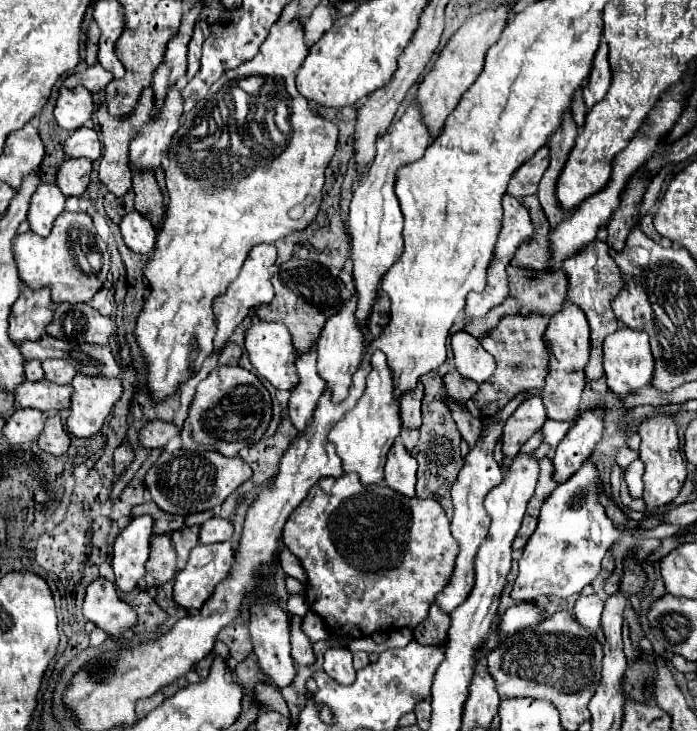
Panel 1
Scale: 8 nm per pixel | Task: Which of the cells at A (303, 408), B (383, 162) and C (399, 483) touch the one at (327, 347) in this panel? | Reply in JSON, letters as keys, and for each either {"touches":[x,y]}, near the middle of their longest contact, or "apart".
{"A":{"touches":[316,367]},"B":{"touches":[357,309]},"C":"apart"}

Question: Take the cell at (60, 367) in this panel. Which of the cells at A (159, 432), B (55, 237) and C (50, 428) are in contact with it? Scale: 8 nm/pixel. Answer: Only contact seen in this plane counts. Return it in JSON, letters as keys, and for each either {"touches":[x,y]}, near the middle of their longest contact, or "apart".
{"A":"apart","B":"apart","C":"apart"}

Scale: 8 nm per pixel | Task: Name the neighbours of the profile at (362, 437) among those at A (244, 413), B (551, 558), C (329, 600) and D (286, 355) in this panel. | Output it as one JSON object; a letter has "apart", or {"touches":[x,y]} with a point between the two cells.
{"A":"apart","B":"apart","C":{"touches":[361,481]},"D":"apart"}

